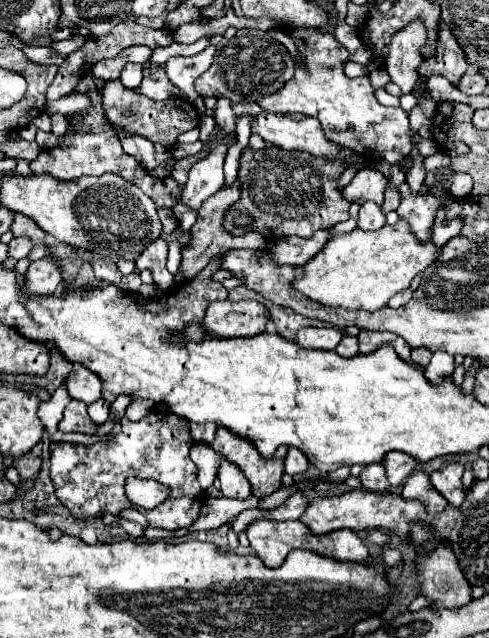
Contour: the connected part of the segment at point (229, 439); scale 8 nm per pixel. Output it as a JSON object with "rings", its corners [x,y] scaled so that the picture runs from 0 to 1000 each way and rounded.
{"rings":[[[446,668],[434,702],[491,730],[524,781],[536,781],[577,765],[573,749],[581,743],[581,715],[536,718],[507,687],[495,687],[458,668]]]}

